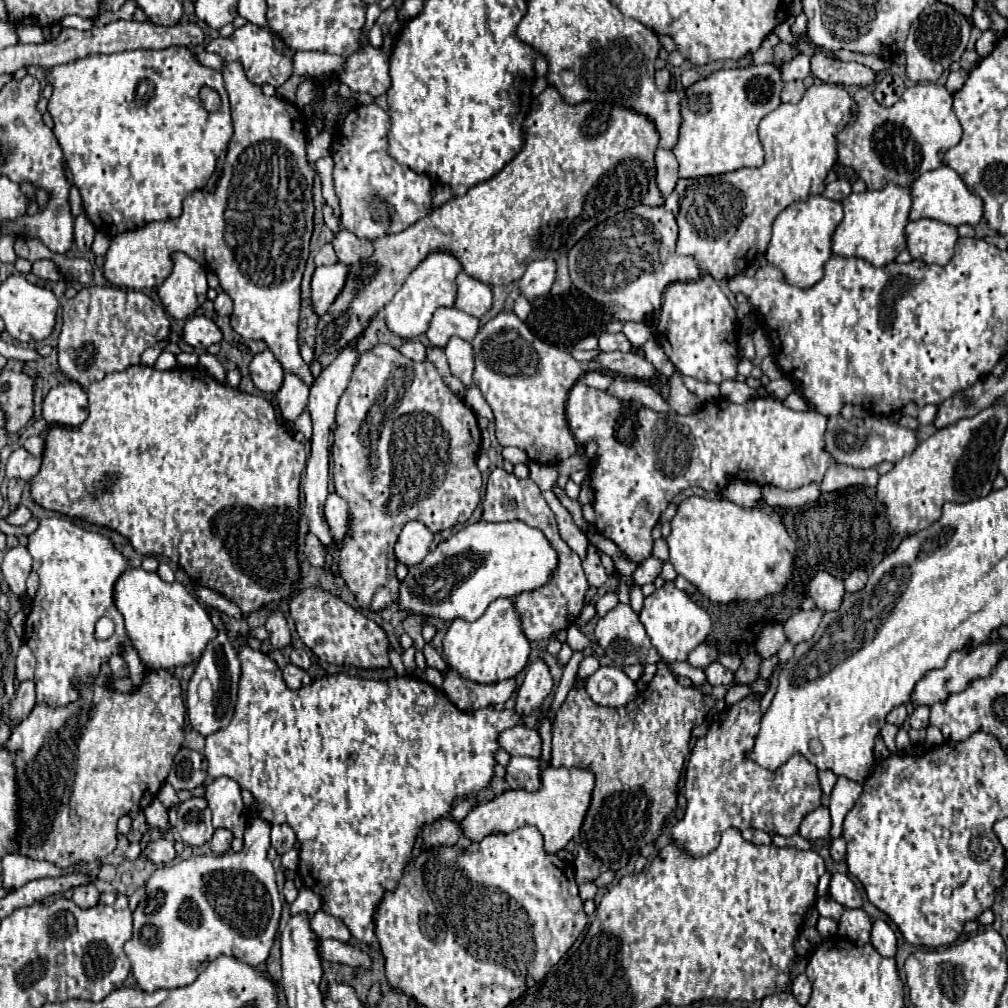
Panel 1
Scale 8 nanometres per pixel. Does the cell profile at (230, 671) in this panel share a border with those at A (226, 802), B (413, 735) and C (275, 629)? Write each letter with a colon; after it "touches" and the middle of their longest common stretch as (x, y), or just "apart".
A: apart
B: touches (236, 697)
C: apart

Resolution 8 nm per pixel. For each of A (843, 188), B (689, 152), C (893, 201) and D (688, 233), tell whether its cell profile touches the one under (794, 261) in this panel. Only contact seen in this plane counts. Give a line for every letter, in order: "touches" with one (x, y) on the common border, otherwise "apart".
A: touches (830, 199)
B: apart
C: touches (835, 227)
D: touches (779, 213)

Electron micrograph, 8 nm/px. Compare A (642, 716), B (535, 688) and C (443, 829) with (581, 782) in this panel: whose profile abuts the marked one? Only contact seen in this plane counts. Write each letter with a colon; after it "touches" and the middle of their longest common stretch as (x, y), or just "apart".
A: touches (592, 789)
B: apart
C: touches (460, 828)

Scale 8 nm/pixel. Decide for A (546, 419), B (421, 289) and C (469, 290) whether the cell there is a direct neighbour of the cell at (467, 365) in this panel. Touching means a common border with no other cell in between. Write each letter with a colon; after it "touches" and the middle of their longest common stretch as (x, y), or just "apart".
A: touches (473, 361)
B: apart
C: apart

